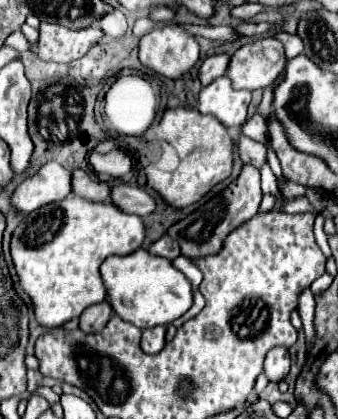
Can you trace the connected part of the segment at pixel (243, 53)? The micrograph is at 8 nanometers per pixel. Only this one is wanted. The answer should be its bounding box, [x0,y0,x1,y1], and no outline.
[226,37,284,89]

